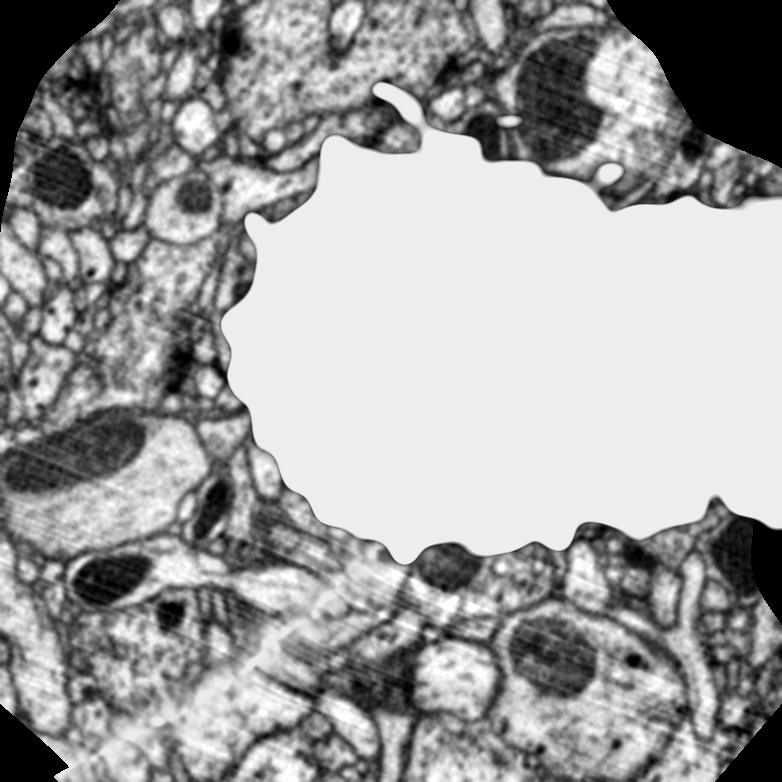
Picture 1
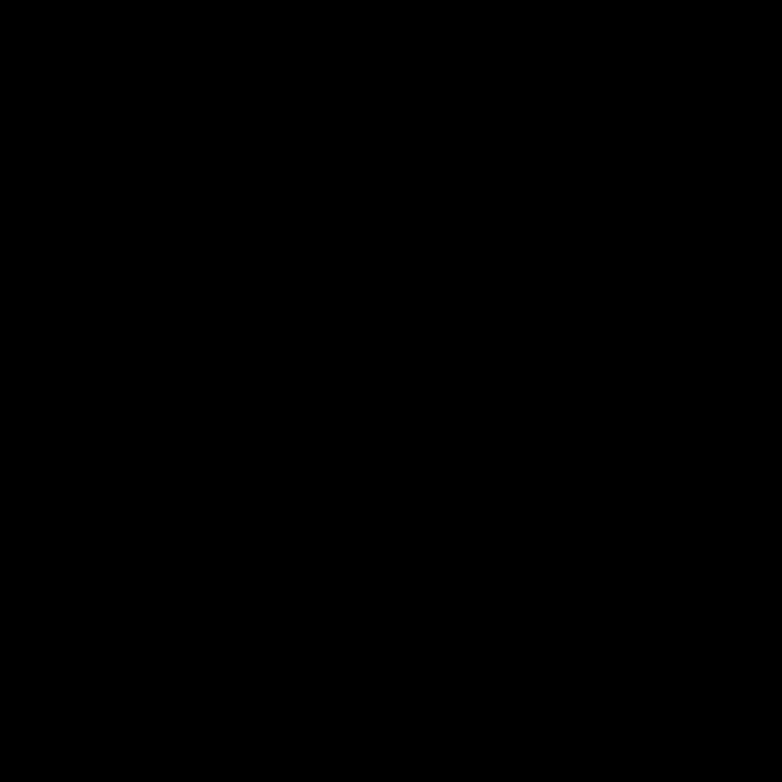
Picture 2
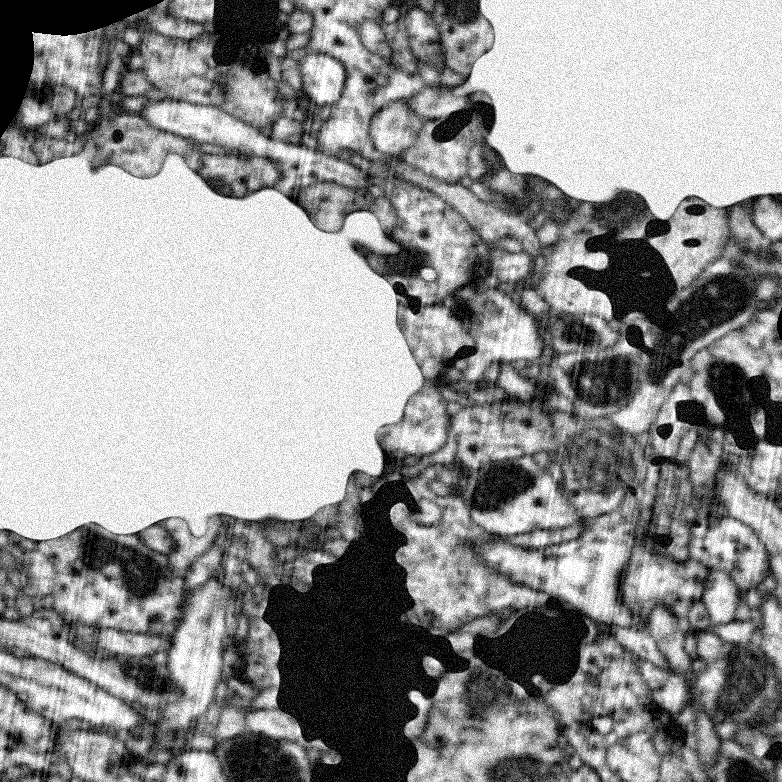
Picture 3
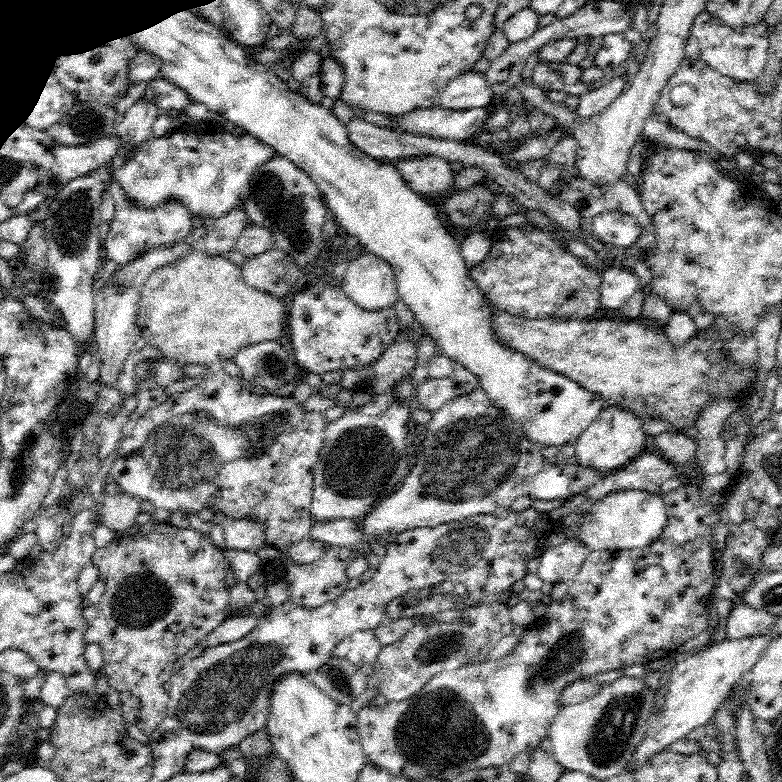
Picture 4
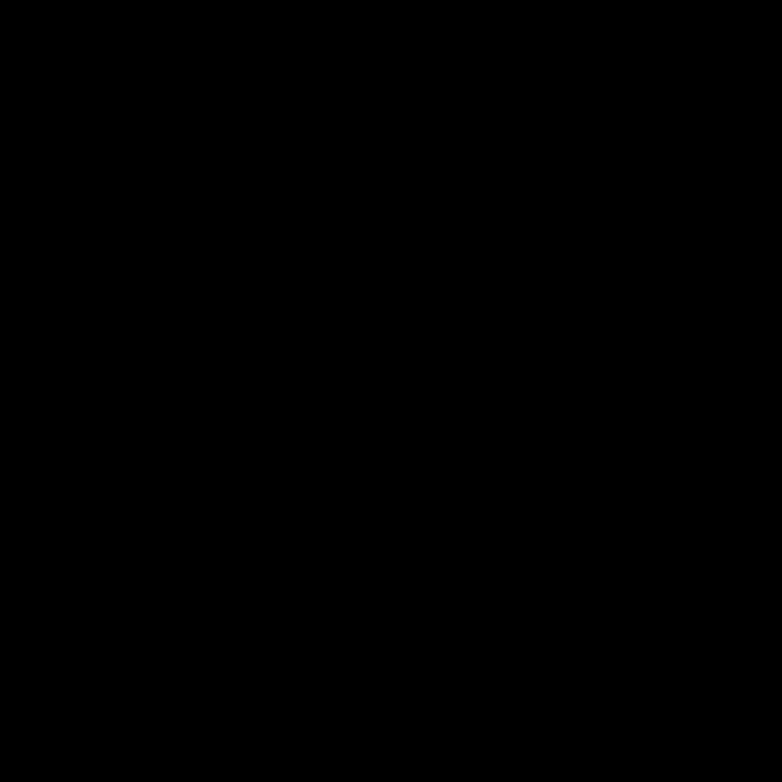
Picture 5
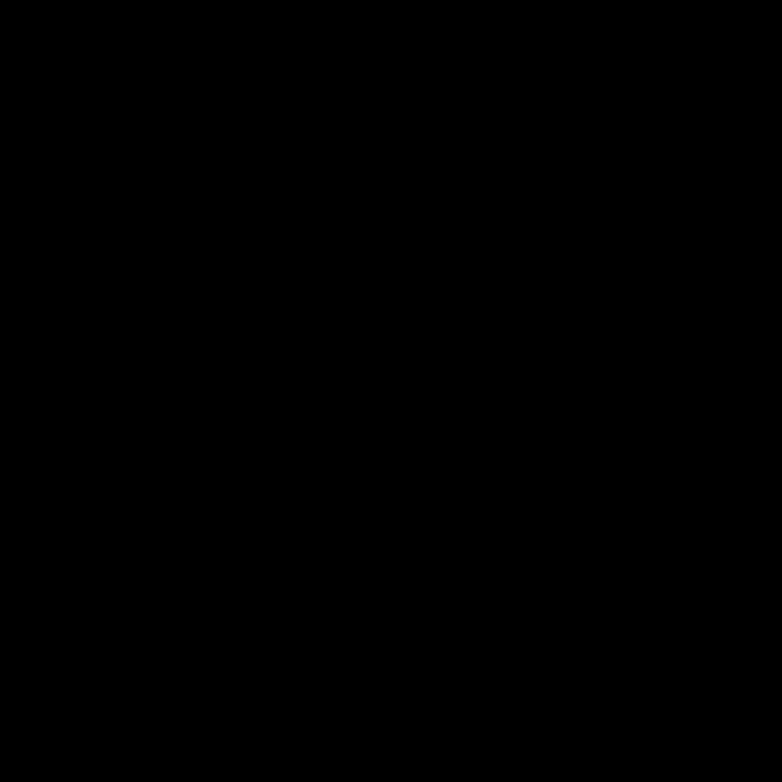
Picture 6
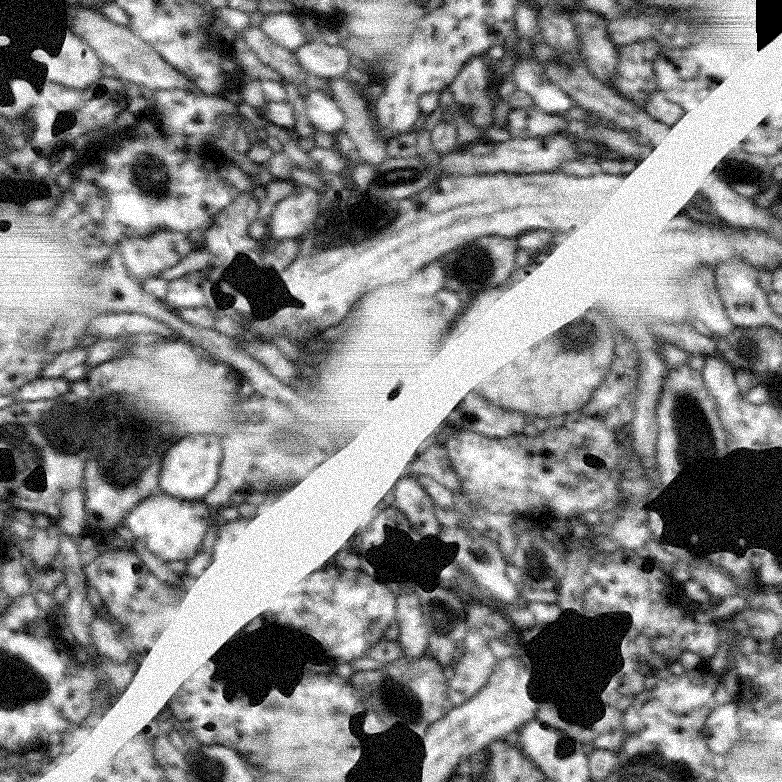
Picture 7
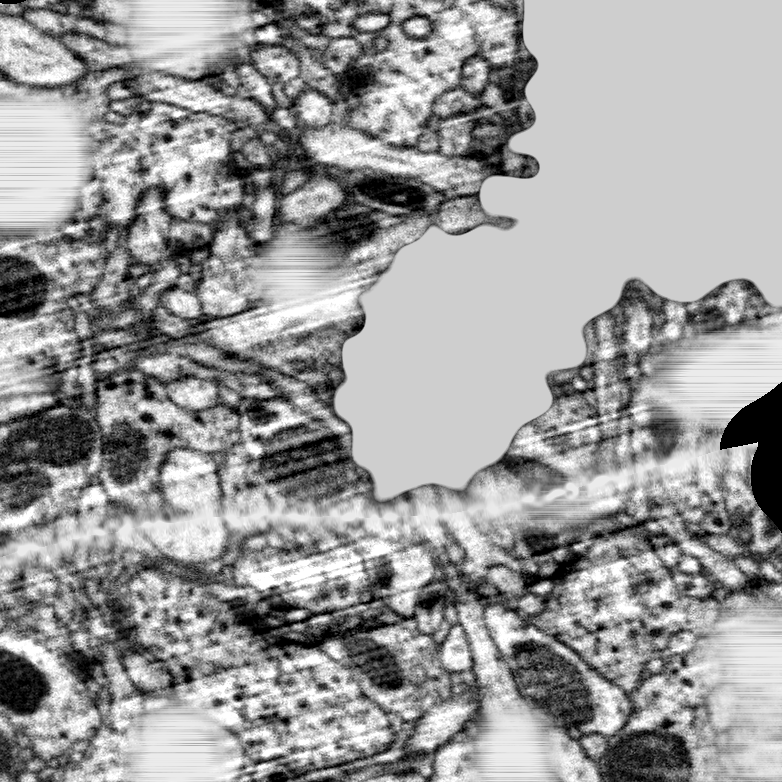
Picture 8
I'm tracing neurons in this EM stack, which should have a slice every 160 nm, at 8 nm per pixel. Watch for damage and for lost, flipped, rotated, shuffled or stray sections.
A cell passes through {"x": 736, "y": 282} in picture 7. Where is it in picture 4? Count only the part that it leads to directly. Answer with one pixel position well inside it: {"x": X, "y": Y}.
{"x": 208, "y": 173}

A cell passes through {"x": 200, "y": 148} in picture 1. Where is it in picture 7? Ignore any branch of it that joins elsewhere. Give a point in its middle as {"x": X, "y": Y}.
{"x": 324, "y": 112}

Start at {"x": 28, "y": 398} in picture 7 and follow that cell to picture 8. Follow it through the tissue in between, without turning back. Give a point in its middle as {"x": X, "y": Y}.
{"x": 9, "y": 410}

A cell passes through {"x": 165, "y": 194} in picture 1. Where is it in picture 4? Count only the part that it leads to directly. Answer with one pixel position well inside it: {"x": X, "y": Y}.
{"x": 432, "y": 177}

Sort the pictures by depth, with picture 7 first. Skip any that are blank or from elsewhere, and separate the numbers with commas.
7, 8, 4, 3, 1

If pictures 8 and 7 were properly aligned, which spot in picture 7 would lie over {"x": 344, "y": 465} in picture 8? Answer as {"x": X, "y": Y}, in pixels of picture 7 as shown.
{"x": 332, "y": 440}

